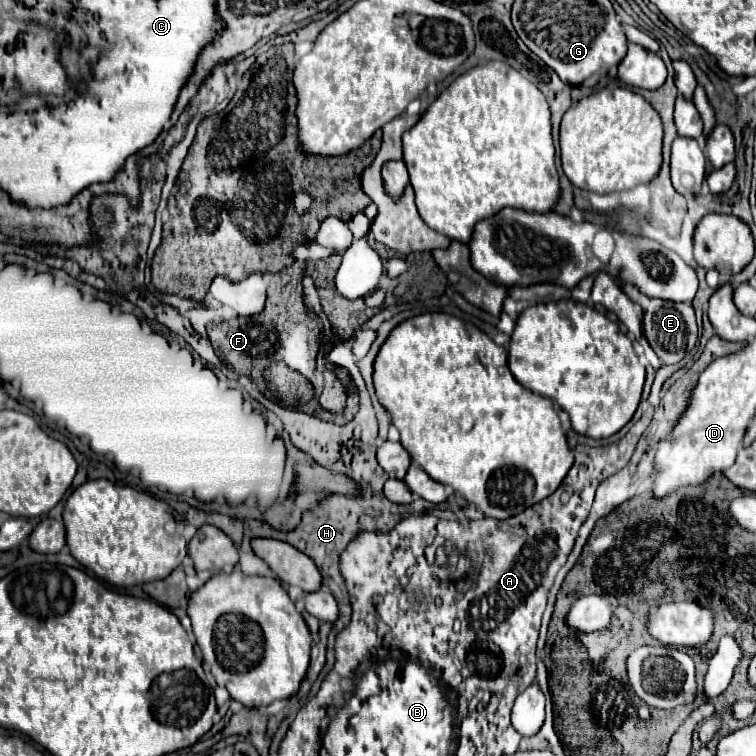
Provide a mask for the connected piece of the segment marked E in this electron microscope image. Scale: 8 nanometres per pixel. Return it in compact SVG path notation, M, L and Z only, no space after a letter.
M620 283L620 287L622 287L622 291L626 291L626 295L630 299L634 299L634 303L638 303L644 309L642 329L644 329L648 343L660 357L660 361L664 365L674 365L674 363L682 361L686 357L686 353L692 351L692 347L696 345L696 339L698 339L698 327L696 327L692 303L672 303L672 301L664 301L664 299L654 299L654 297L642 295L642 291L638 291L638 287L634 287L632 283Z

